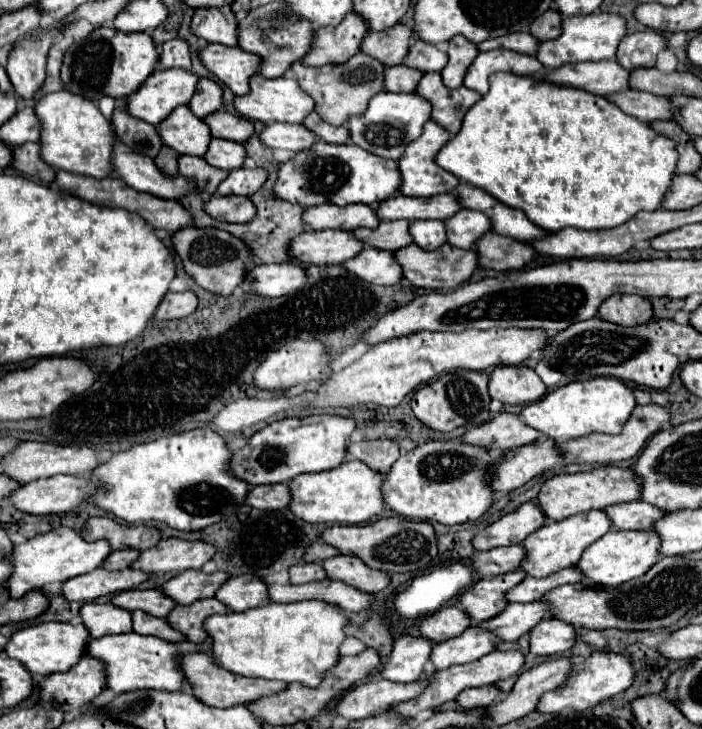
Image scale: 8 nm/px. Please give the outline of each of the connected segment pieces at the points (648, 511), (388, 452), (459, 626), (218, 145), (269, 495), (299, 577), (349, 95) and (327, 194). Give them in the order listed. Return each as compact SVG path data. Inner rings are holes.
M641 500L609 506L605 508L605 514L611 518L615 530L651 530L655 520L665 516L663 510Z
M363 440L357 444L347 444L347 454L383 474L391 468L401 452L393 440Z
M447 606L437 610L431 616L425 616L419 624L421 638L427 638L433 644L439 644L447 638L463 634L471 626L471 620L467 614L457 606Z
M213 138L209 144L207 154L203 156L211 166L223 168L223 170L235 170L243 166L247 152L245 146L233 140L223 140L223 138Z
M287 484L271 486L251 486L245 498L245 504L257 510L283 510L291 500Z
M299 562L295 566L291 566L289 570L289 580L293 584L305 584L305 582L313 582L313 580L323 580L325 578L325 570L321 564L305 564Z
M359 52L345 64L327 64L327 66L305 66L303 62L295 62L291 66L299 86L315 100L315 112L333 126L343 126L347 118L363 114L367 110L367 102L385 90L383 74L385 68L371 56Z
M319 142L311 150L299 152L293 160L279 166L275 194L305 208L325 202L345 206L353 202L379 204L399 192L401 174L395 160L379 158L355 144L325 144Z

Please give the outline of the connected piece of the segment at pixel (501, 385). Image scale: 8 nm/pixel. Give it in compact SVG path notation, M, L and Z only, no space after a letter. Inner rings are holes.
M497 366L489 380L489 394L503 404L529 404L545 394L545 384L527 366Z

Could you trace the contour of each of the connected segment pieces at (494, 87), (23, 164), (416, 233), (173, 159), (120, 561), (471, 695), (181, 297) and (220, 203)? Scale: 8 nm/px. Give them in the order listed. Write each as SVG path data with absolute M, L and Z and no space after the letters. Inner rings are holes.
M507 72L493 74L493 78L489 78L489 82L491 82L489 92L465 114L461 130L439 150L437 164L441 168L449 170L451 174L455 174L457 178L461 178L465 182L489 192L503 204L507 204L511 208L521 208L531 222L535 222L539 228L549 232L557 232L567 227L581 230L612 229L631 220L641 210L651 212L661 206L665 194L671 190L671 180L673 180L675 164L677 164L677 150L675 150L673 140L669 140L663 134L655 134L655 130L651 130L649 124L643 124L635 116L625 114L623 110L619 110L619 106L615 106L613 102L607 102L605 96L587 94L585 90L567 90L567 86L547 86L547 82L535 82L533 76L517 76L517 74L507 74Z
M27 142L23 146L15 146L13 150L13 162L15 162L15 168L27 176L29 174L29 180L35 180L35 182L53 182L55 180L55 168L53 166L47 166L43 160L41 160L41 154L39 154L39 142Z
M415 220L415 222L411 222L409 230L411 230L411 236L413 236L415 244L425 248L425 250L437 250L439 246L443 246L447 242L443 222Z
M163 146L155 158L155 164L169 176L177 174L177 158L179 154L175 154L175 150L169 150L169 146Z
M113 550L107 556L107 562L103 562L105 570L125 570L133 560L137 560L137 550Z
M483 686L483 688L467 688L463 690L455 702L463 708L463 710L475 710L475 708L489 708L499 696L499 688L497 686Z
M167 292L163 302L159 304L155 318L157 320L173 320L173 318L185 318L195 312L199 304L199 298L193 292Z
M213 194L205 202L205 212L221 222L249 222L255 218L255 204L247 196L219 196Z

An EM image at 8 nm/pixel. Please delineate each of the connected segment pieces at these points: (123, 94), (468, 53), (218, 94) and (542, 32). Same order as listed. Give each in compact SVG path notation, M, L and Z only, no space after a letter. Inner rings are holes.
M101 28L99 40L97 30L95 34L85 38L85 56L83 56L83 44L75 42L67 50L61 68L61 78L65 82L65 90L73 94L83 94L85 98L91 100L99 100L105 94L113 98L127 98L147 80L147 76L155 70L157 62L159 62L157 46L149 34L145 32L123 34L115 28Z
M455 36L449 40L447 54L449 54L449 62L441 70L443 82L447 88L459 88L463 84L463 78L465 78L471 62L479 54L479 50L473 42L467 42L467 38Z
M201 78L197 84L197 90L189 102L189 108L195 116L205 118L223 106L223 88L211 78Z
M547 10L545 14L541 14L533 24L531 24L531 34L535 38L543 40L553 40L561 34L561 14L557 10Z

